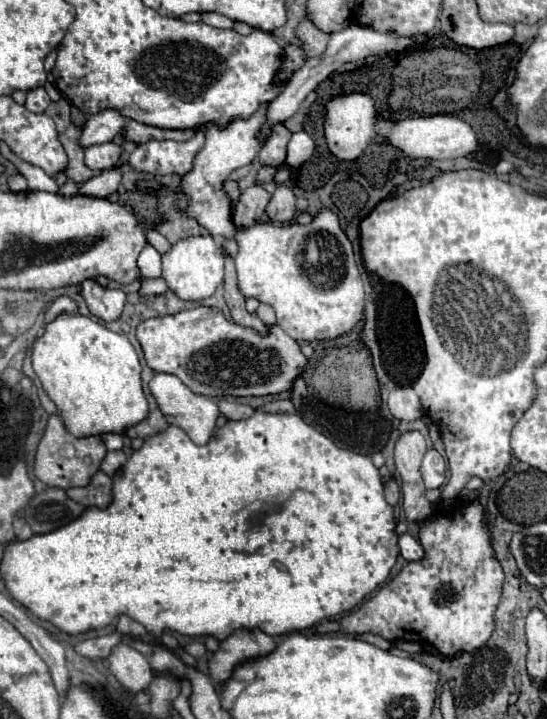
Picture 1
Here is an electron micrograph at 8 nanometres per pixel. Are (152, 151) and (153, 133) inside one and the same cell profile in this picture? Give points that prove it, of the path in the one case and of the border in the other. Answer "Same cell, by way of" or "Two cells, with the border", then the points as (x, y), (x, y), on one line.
Two cells, with the border (138, 145), (150, 142), (151, 140), (189, 141), (197, 133), (197, 129)

